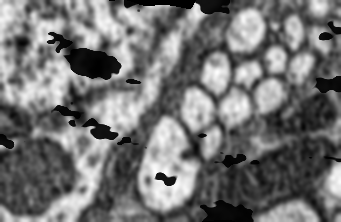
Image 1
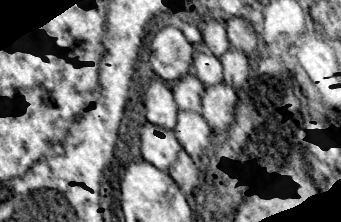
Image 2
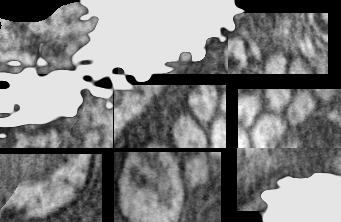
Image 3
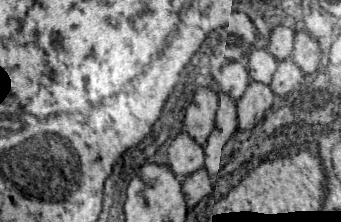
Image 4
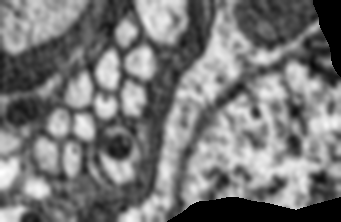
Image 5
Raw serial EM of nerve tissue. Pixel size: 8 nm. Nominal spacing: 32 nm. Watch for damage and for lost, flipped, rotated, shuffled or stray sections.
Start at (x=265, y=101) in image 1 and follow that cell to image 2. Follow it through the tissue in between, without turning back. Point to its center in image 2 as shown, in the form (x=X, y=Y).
(x=219, y=101)

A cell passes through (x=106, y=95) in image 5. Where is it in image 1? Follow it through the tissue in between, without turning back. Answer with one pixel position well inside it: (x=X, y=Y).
(x=246, y=73)

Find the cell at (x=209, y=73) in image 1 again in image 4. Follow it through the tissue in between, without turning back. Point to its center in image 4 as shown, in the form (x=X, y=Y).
(x=200, y=118)

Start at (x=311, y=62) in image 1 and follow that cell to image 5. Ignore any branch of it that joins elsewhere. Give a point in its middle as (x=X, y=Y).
(x=57, y=122)

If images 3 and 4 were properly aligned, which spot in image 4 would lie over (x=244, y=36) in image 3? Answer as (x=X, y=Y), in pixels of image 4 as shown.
(x=246, y=10)

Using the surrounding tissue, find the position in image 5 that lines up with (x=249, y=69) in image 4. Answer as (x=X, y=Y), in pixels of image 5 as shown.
(x=95, y=121)

